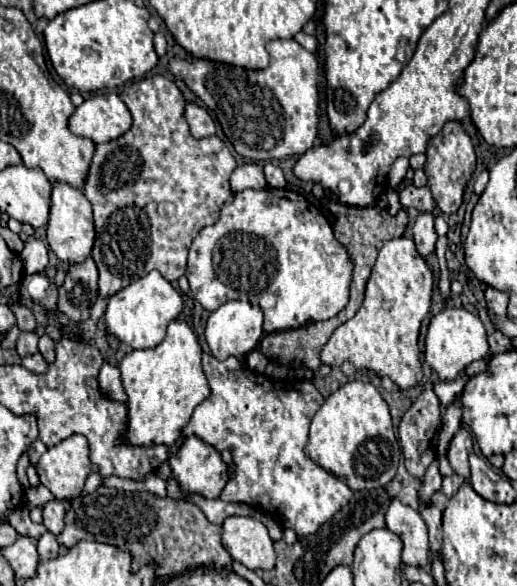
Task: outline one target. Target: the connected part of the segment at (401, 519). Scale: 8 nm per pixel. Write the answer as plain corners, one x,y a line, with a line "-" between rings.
398,498
392,500
388,512
386,512
386,528
400,536
404,550
402,550
402,562
412,566
426,566
428,564
428,530
424,526
424,520
420,518
420,512
402,504

